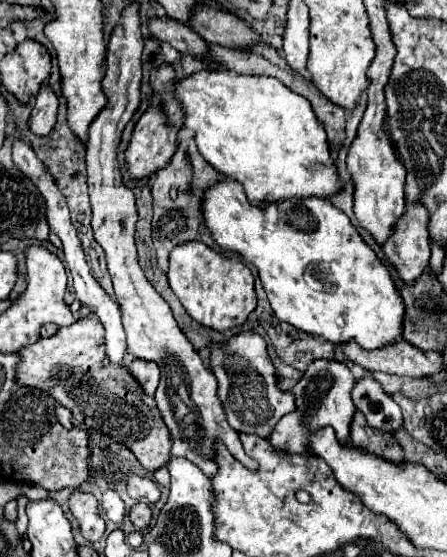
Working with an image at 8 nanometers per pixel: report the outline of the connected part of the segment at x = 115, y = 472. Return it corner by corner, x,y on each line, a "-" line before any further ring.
91,431
89,465
93,467
91,469
93,477
89,483
81,487
81,491
93,493
95,497
101,497
101,493
109,489
113,483
123,483
129,475
141,475
153,479
153,473
141,469
143,465
139,465
137,457
125,445
97,431

